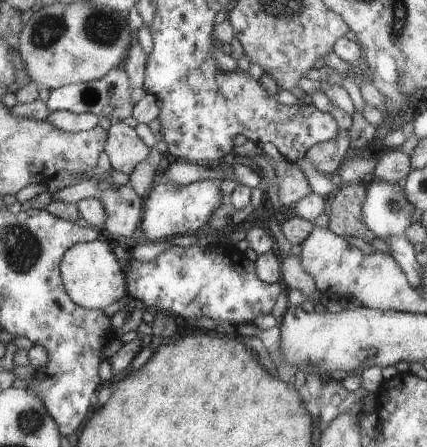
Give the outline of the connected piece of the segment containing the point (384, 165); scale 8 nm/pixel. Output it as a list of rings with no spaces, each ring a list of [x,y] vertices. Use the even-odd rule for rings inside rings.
[[[397,147],[388,149],[380,155],[373,177],[383,182],[403,183],[411,171],[410,156]]]

